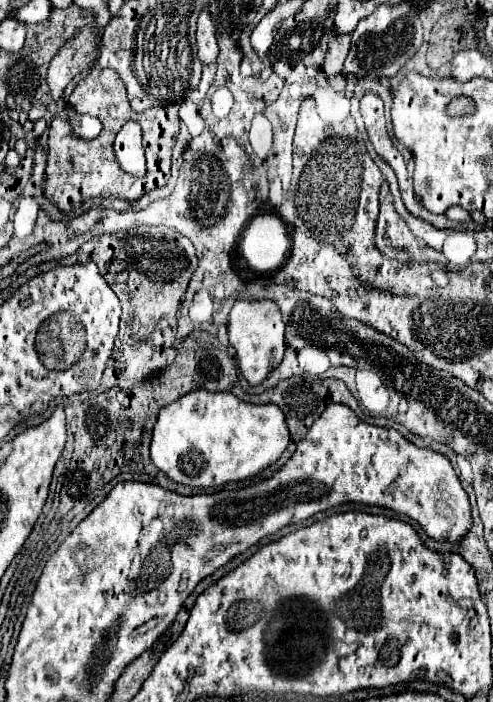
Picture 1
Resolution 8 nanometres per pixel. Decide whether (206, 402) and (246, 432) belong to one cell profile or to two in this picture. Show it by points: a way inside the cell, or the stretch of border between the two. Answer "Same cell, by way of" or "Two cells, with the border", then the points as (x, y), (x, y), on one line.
Same cell, by way of (220, 416)

